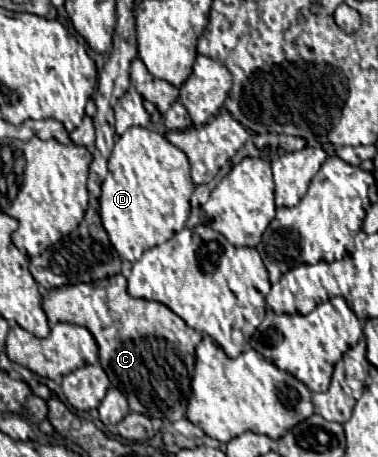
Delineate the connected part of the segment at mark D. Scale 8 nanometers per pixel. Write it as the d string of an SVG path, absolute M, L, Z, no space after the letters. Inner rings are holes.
M130 128L114 144L108 160L108 178L102 184L100 196L100 218L110 236L112 246L122 260L136 262L144 250L170 240L176 232L186 226L190 214L190 194L194 184L190 180L190 164L182 150L170 144L162 134L148 128Z

